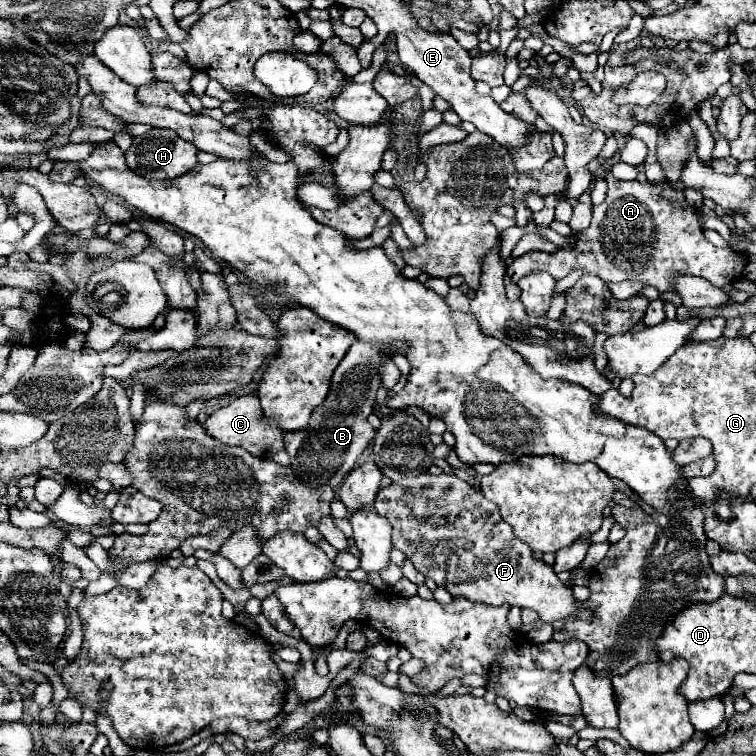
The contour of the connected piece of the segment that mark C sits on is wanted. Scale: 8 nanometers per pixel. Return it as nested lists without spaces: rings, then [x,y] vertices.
[[[253,393],[237,397],[227,407],[221,407],[219,411],[211,413],[201,423],[201,427],[205,429],[205,433],[209,437],[223,441],[225,445],[243,447],[245,451],[249,451],[255,457],[267,457],[271,461],[277,461],[279,465],[289,465],[287,451],[283,449],[283,431],[275,429],[275,425],[271,425],[269,421],[263,421],[263,413],[259,413],[259,397],[255,397]]]

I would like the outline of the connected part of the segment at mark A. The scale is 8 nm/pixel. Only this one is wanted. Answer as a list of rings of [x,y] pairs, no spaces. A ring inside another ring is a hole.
[[[603,171],[607,183],[607,197],[601,205],[593,205],[591,225],[575,233],[567,249],[555,253],[531,251],[513,259],[507,267],[513,283],[533,273],[549,273],[553,279],[563,279],[573,267],[581,267],[587,273],[599,275],[605,283],[639,281],[655,287],[657,291],[669,291],[673,275],[697,275],[711,285],[729,285],[733,279],[743,277],[747,259],[731,247],[715,247],[703,237],[699,215],[687,205],[681,191],[675,191],[673,183],[679,177],[667,175],[669,181],[645,183],[621,181]]]

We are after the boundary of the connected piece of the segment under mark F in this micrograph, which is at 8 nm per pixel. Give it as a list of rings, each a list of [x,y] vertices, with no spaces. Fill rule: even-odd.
[[[421,473],[417,477],[401,477],[395,483],[389,483],[379,489],[375,497],[375,511],[385,517],[393,527],[393,547],[405,553],[405,557],[423,573],[431,577],[439,587],[447,589],[453,597],[465,597],[469,601],[479,601],[487,605],[515,605],[529,607],[539,613],[541,621],[553,623],[555,619],[581,617],[591,619],[587,609],[579,609],[577,601],[569,587],[565,587],[559,577],[553,573],[551,565],[545,565],[543,559],[535,557],[527,543],[513,535],[511,525],[499,519],[499,509],[491,501],[483,501],[483,493],[475,485],[447,473],[431,475]]]

